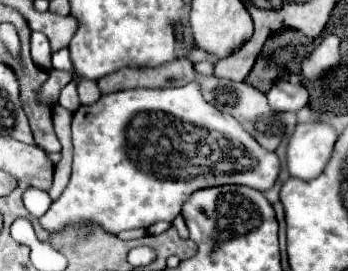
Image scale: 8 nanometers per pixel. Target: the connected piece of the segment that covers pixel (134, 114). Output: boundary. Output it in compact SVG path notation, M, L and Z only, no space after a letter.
M189 83L185 87L171 87L171 89L129 89L129 91L117 91L117 93L107 93L101 95L99 101L91 103L91 105L81 105L75 113L73 113L73 145L75 145L75 157L73 157L73 173L71 173L71 181L65 187L65 191L61 193L61 197L57 201L51 203L49 211L39 219L41 227L49 233L57 233L61 229L65 229L67 225L99 225L101 229L105 229L111 235L117 235L119 231L125 229L137 229L137 227L149 227L155 221L173 221L185 199L189 199L189 195L197 189L205 189L205 187L217 187L217 185L247 185L259 191L267 191L275 185L279 171L281 171L281 161L277 157L277 153L263 149L255 137L251 137L251 133L247 133L243 129L243 125L239 125L239 121L235 121L235 117L221 113L219 109L213 109L213 105L209 105L199 91L197 83Z

